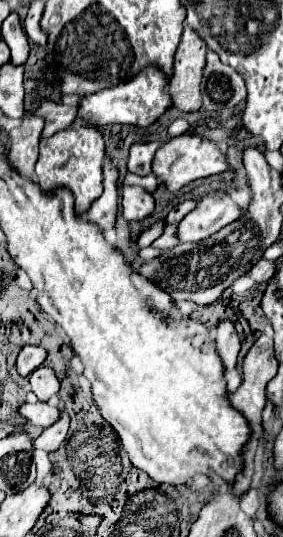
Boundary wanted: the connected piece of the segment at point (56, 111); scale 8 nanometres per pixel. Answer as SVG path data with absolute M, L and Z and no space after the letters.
M44 101L36 113L40 117L46 119L46 125L44 125L44 131L42 131L42 137L50 137L54 135L56 131L60 129L68 129L70 125L74 125L76 117L78 117L78 107L72 107L72 105L64 105L64 103L56 103L56 101Z

